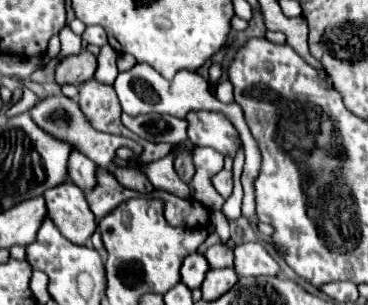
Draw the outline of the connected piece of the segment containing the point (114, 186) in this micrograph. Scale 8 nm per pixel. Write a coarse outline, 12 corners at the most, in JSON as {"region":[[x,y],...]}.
{"region":[[98,169],[96,187],[86,193],[92,213],[102,219],[140,193],[122,187]]}

